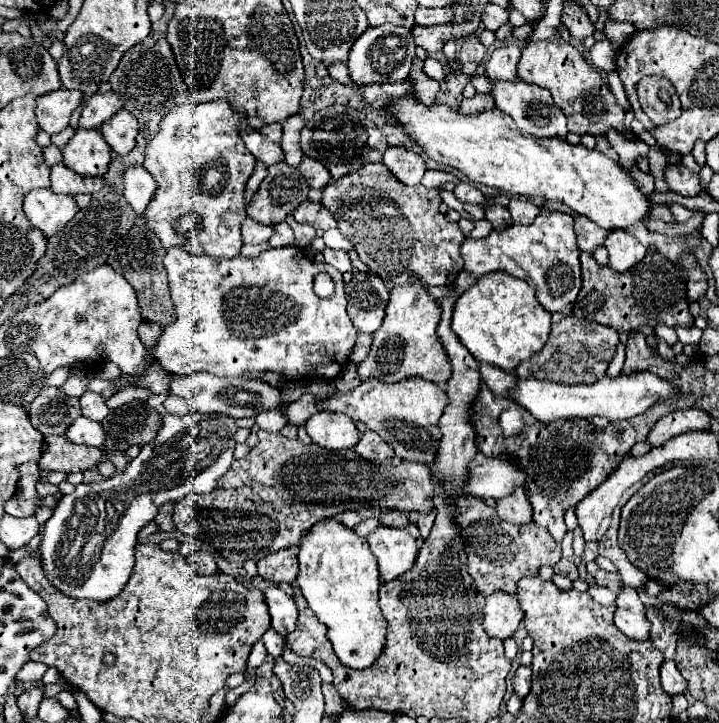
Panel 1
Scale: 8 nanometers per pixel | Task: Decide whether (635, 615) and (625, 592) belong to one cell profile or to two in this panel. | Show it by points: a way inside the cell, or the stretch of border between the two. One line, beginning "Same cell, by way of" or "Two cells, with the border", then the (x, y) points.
Same cell, by way of (635, 604)

